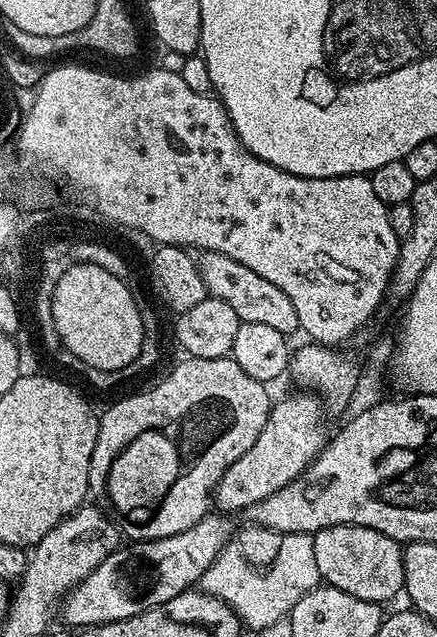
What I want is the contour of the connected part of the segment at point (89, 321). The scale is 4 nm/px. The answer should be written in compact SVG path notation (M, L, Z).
M77 262L60 276L50 301L52 320L61 345L78 357L83 367L122 372L144 350L142 310L126 285L97 262Z

